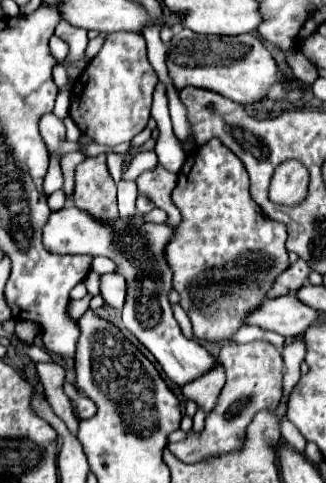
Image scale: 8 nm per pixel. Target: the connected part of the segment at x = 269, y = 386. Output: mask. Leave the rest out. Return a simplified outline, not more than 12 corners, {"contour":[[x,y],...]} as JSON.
{"contour":[[267,341],[219,351],[227,383],[201,433],[171,443],[194,464],[241,449],[247,425],[283,397]]}

